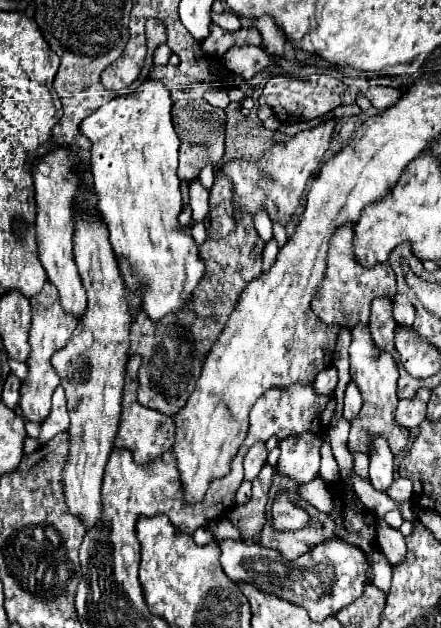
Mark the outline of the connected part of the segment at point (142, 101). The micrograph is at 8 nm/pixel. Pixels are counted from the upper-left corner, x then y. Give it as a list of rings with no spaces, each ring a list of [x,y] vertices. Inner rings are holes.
[[[146,79],[136,93],[122,95],[100,109],[96,109],[80,125],[80,133],[92,143],[92,181],[98,195],[98,211],[110,229],[110,243],[118,259],[130,263],[134,275],[140,277],[142,311],[158,323],[164,315],[186,311],[194,297],[198,283],[206,273],[206,263],[198,253],[198,247],[190,235],[190,227],[180,225],[178,215],[182,211],[180,179],[178,179],[178,149],[180,137],[172,125],[172,99],[168,89],[160,81]]]

